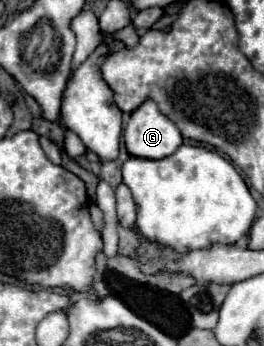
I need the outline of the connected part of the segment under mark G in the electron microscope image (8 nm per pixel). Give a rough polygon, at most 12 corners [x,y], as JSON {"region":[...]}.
{"region":[[154,101],[124,129],[132,157],[164,159],[182,145]]}

